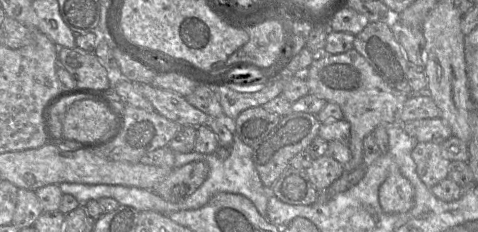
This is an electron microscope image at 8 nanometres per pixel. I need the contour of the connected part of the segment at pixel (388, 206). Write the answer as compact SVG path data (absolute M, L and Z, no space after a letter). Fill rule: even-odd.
M395 162L389 166L388 176L380 186L379 203L387 214L406 213L414 206L414 189Z

